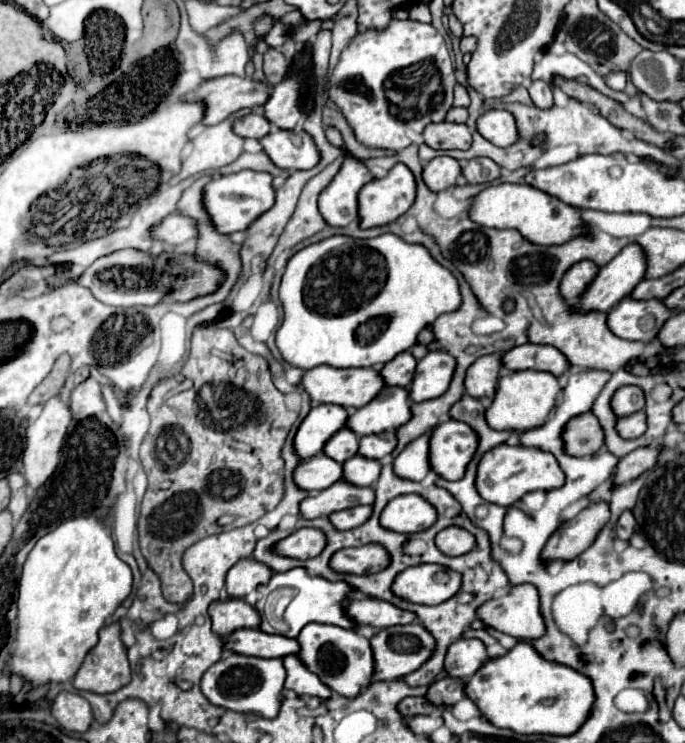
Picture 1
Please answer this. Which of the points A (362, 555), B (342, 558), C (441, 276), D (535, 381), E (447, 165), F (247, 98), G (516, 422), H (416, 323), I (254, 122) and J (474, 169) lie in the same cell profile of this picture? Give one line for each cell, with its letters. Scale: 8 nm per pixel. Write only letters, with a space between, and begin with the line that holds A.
A B
C H
D G
E
F
I
J

